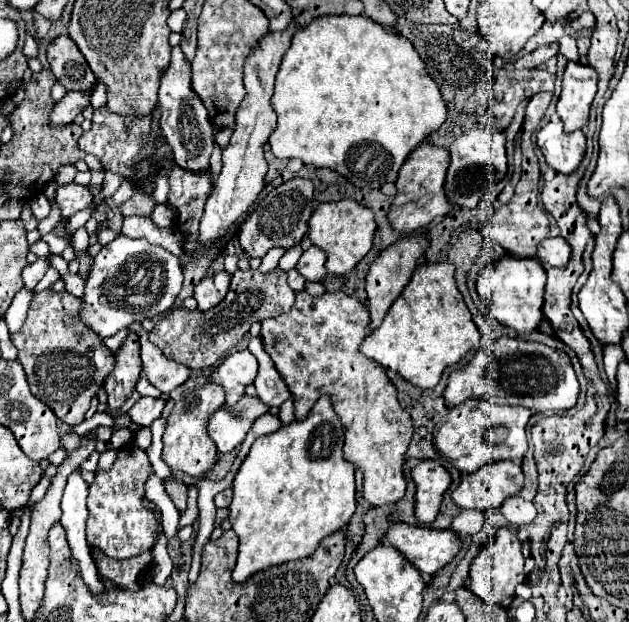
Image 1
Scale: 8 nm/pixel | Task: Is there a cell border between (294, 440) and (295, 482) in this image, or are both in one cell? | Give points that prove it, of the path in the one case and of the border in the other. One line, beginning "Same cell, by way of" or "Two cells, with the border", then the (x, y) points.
Same cell, by way of (298, 461)

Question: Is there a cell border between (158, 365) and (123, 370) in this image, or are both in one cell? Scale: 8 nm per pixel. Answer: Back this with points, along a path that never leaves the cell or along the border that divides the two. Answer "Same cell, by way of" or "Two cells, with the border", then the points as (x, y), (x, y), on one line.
Two cells, with the border (129, 331), (137, 332), (138, 334), (141, 347), (141, 362), (143, 373)

